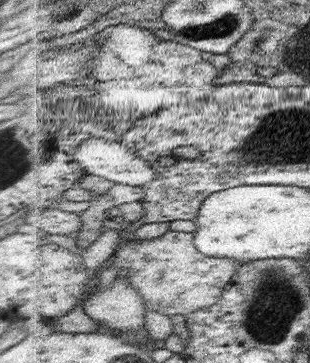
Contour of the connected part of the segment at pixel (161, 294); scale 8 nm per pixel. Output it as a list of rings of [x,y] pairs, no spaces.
[[[170,230],[165,236],[153,240],[125,241],[110,263],[118,266],[122,272],[128,275],[128,280],[138,286],[141,294],[146,298],[149,309],[164,312],[173,317],[177,316],[177,314],[187,316],[192,312],[219,304],[224,299],[226,288],[230,286],[238,270],[246,263],[241,262],[241,260],[205,256],[198,249],[198,245],[195,244],[195,239],[195,233]]]

